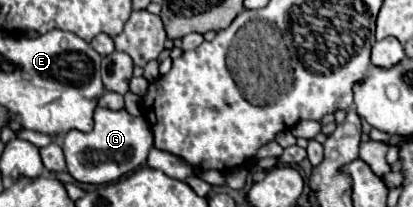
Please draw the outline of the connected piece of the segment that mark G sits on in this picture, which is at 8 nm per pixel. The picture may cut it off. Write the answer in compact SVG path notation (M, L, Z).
M96 107L94 129L90 133L68 131L62 149L68 173L78 183L102 185L102 183L112 183L130 171L136 171L146 161L152 145L154 145L152 129L144 117L132 117L124 109L110 111L104 107Z

